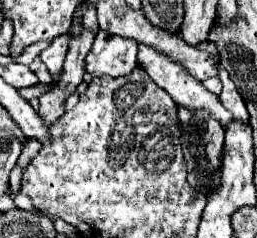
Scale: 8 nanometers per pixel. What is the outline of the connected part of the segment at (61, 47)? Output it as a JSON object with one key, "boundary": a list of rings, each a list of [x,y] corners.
{"boundary":[[[59,35],[53,39],[53,43],[39,55],[41,61],[47,65],[53,81],[59,81],[61,79],[61,69],[63,69],[63,61],[65,61],[65,55],[67,55],[67,49],[69,49],[69,35]]]}

